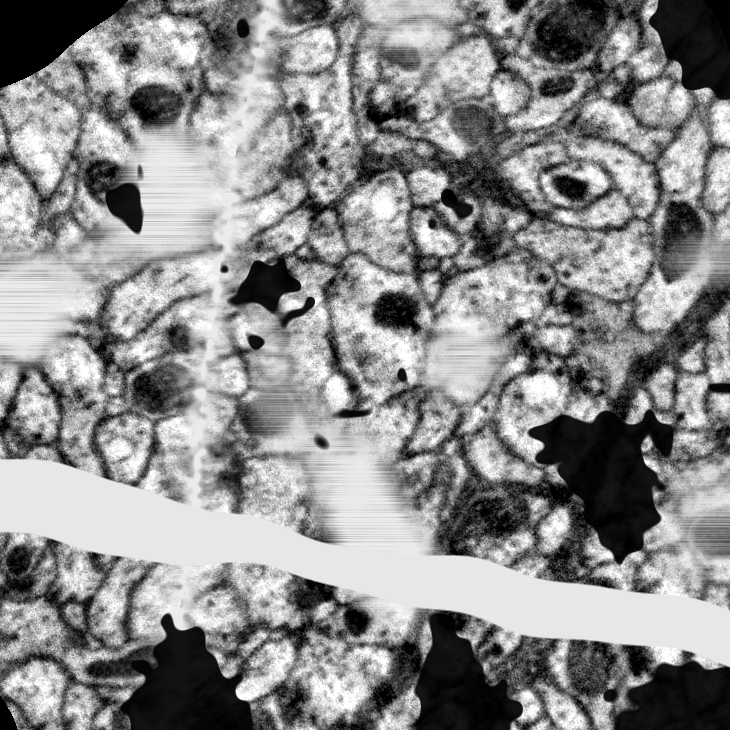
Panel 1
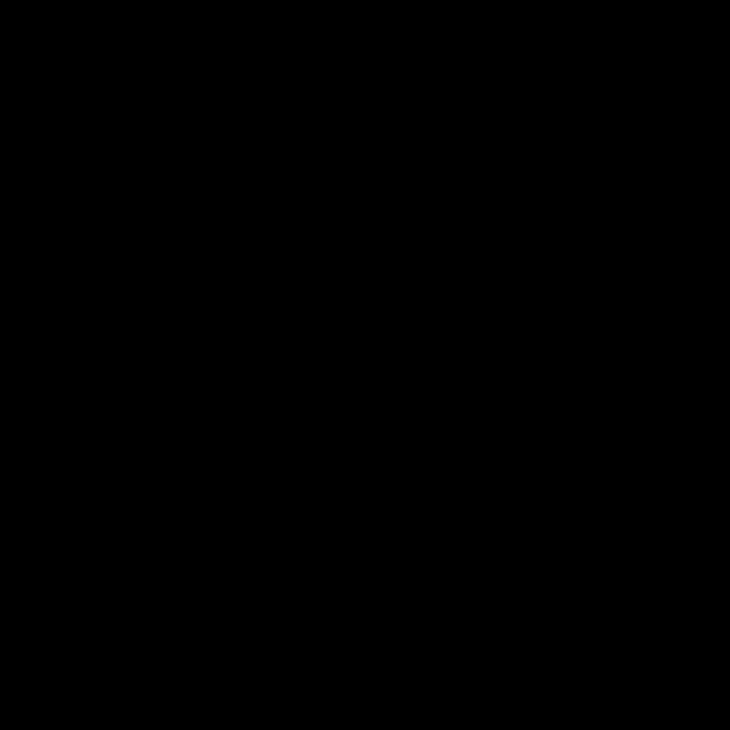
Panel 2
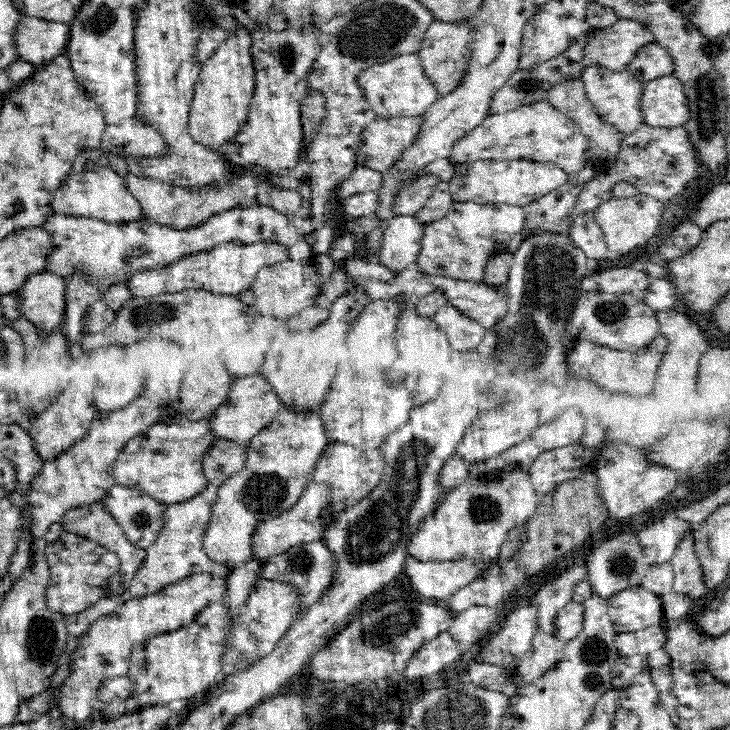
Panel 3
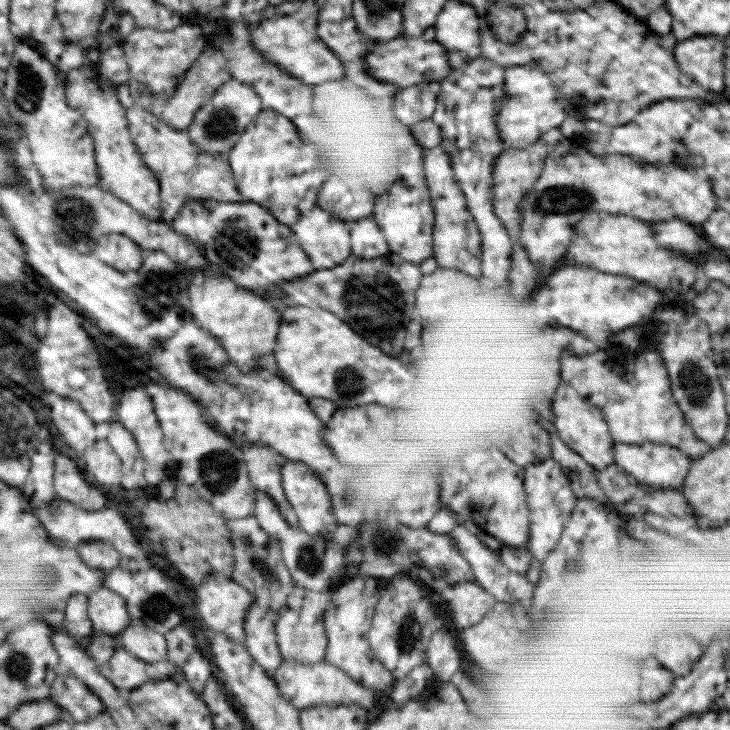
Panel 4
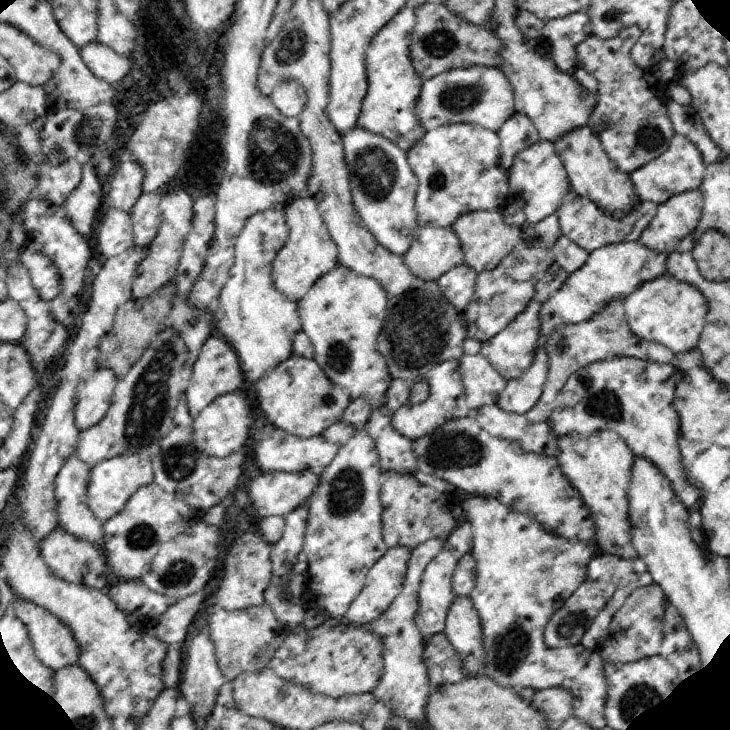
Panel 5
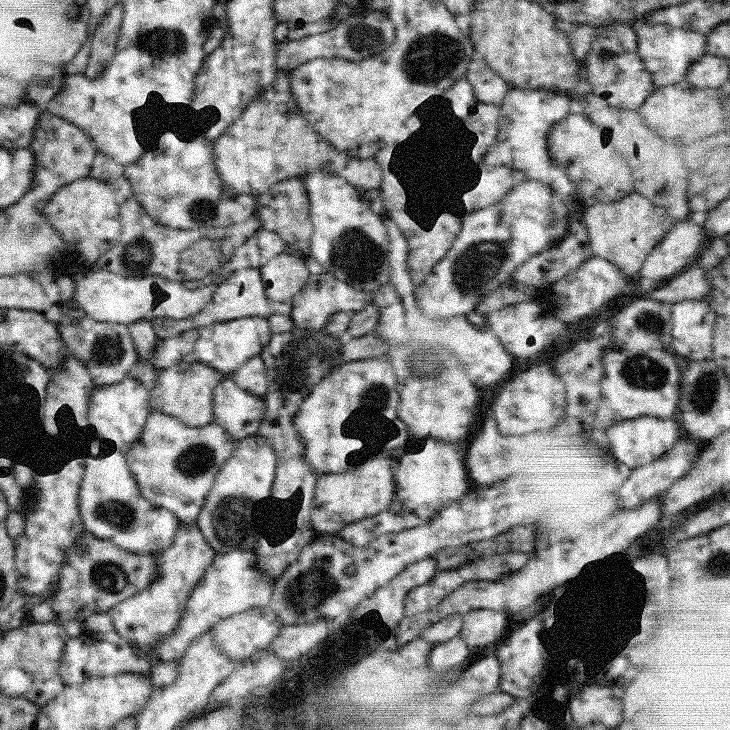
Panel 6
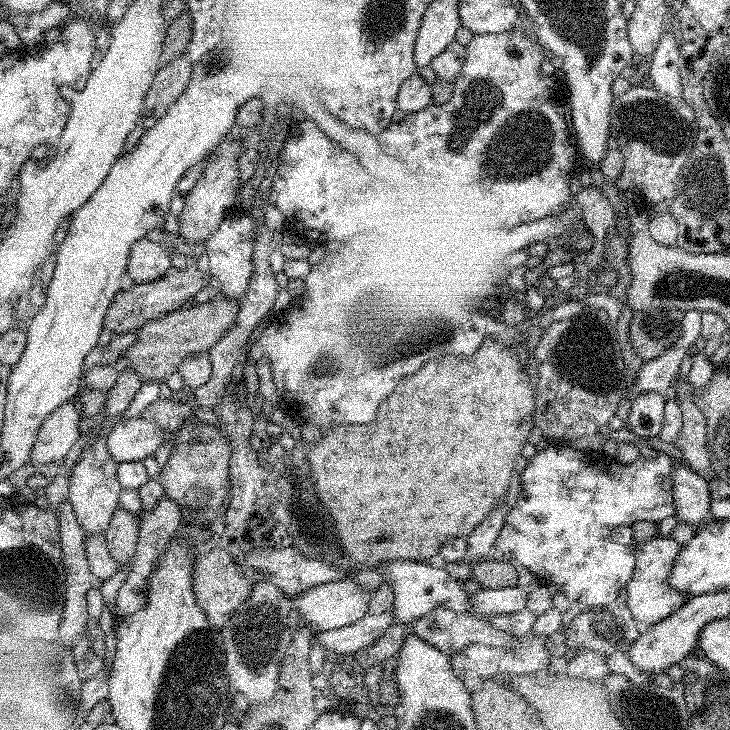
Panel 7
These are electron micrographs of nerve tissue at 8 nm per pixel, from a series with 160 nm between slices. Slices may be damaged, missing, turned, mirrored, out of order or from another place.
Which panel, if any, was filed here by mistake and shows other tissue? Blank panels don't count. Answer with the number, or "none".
7

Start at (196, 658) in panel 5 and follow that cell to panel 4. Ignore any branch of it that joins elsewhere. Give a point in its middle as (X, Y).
(705, 684)

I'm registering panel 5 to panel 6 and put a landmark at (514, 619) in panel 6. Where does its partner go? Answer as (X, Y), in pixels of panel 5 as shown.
(90, 261)

